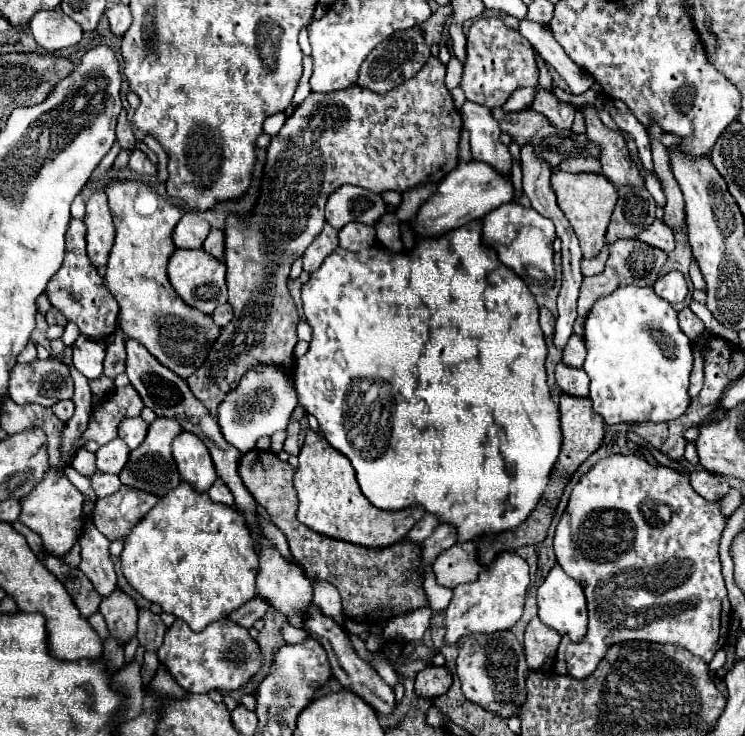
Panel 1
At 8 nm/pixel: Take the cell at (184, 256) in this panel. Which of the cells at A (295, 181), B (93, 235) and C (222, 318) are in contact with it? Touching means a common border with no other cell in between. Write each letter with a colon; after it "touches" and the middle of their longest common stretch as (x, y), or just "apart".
A: touches (225, 279)
B: apart
C: touches (217, 306)

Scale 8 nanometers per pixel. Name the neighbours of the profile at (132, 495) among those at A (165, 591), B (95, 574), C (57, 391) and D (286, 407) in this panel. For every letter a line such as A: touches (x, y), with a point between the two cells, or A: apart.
A: touches (142, 518)
B: touches (99, 530)
C: apart
D: apart

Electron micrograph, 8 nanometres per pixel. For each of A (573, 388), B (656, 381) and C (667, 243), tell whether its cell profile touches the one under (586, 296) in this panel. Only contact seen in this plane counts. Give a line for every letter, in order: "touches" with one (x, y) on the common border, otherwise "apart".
A: apart
B: touches (613, 291)
C: touches (652, 245)

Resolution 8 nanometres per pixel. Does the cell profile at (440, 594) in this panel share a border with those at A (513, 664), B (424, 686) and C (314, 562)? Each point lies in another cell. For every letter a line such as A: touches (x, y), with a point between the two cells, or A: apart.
A: apart
B: apart
C: touches (424, 588)

